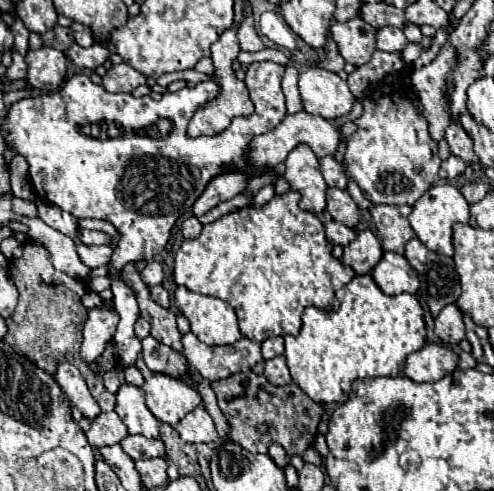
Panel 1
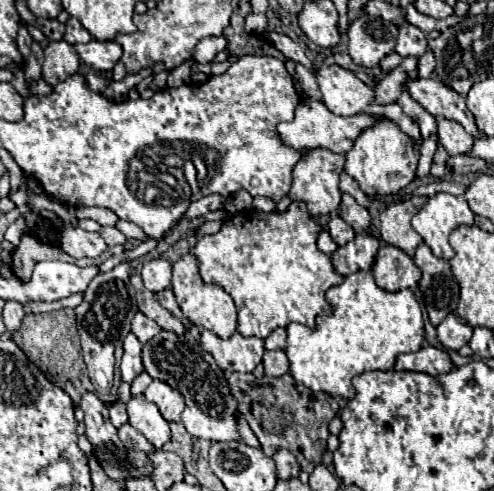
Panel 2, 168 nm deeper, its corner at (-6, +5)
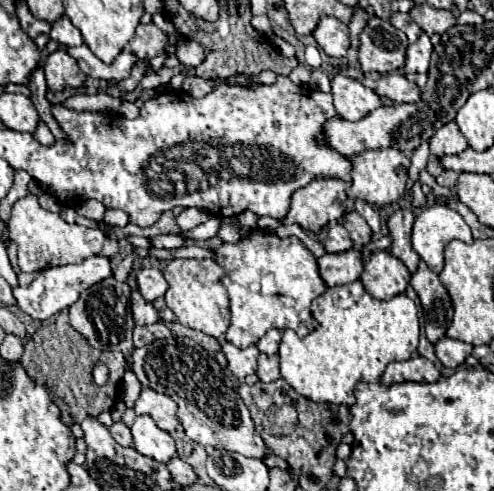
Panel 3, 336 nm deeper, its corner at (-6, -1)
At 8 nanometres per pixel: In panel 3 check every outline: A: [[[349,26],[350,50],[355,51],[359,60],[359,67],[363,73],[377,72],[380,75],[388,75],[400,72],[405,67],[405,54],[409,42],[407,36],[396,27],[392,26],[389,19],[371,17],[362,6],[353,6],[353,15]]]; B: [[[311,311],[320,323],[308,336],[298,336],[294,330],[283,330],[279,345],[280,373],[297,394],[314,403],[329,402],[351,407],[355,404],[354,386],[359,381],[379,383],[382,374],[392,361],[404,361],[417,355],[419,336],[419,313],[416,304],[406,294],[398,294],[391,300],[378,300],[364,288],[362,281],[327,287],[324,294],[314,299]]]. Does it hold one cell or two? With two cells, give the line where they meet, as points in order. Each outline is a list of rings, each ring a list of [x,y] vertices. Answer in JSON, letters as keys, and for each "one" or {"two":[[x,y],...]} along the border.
{"A":{"two":[[370,16],[358,35],[358,45],[355,51]]},"B":"one"}

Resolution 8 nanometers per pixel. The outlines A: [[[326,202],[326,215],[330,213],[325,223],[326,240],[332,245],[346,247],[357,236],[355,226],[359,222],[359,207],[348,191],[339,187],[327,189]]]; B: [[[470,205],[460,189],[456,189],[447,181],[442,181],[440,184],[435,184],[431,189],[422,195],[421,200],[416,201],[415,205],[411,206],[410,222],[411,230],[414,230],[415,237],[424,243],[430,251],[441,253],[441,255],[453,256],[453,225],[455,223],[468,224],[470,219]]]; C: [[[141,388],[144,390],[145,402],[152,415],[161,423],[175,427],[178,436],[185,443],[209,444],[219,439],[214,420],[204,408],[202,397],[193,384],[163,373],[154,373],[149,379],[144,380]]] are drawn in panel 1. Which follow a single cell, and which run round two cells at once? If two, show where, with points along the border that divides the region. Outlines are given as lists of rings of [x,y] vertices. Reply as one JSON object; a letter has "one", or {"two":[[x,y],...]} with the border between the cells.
{"A":{"two":[[329,219],[337,220],[354,228]]},"B":"one","C":{"two":[[202,404],[188,412],[175,426]]}}

